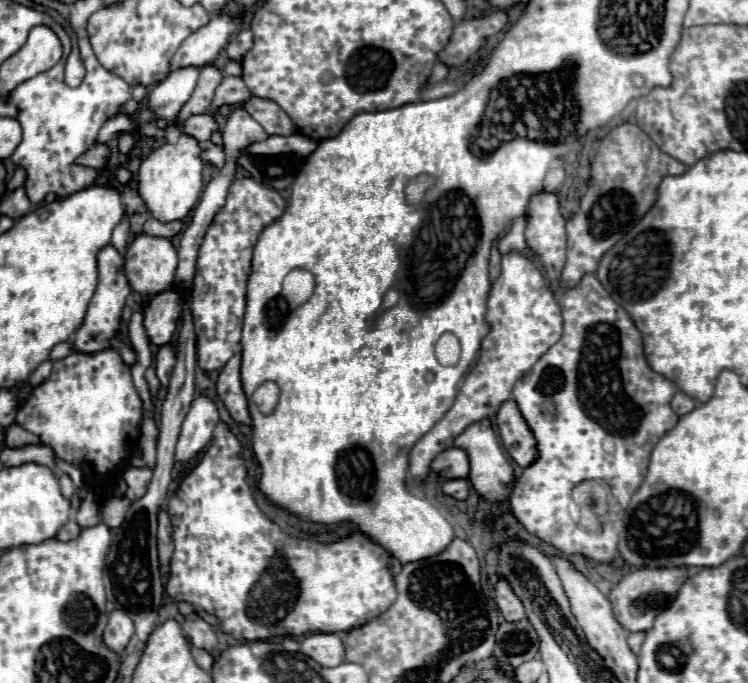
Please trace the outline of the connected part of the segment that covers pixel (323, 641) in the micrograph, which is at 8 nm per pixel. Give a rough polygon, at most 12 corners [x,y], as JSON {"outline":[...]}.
{"outline":[[310,634],[300,652],[322,666],[344,662],[338,634]]}

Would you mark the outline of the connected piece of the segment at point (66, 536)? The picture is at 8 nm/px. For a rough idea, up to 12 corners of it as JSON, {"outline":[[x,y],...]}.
{"outline":[[68,520],[60,532],[58,540],[74,540],[80,534],[76,520]]}

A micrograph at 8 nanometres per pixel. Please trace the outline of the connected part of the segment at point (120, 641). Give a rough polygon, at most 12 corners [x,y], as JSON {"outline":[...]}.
{"outline":[[114,610],[104,630],[104,644],[122,654],[134,624]]}

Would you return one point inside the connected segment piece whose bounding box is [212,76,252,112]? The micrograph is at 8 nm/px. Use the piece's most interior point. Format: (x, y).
(232, 89)

